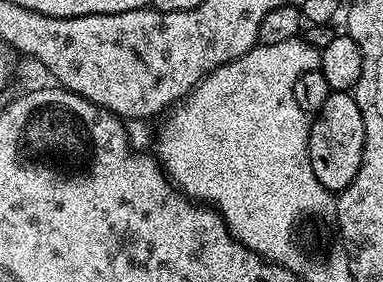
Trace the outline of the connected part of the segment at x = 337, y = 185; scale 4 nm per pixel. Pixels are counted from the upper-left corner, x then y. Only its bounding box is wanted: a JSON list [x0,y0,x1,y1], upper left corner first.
[309,91,365,191]

